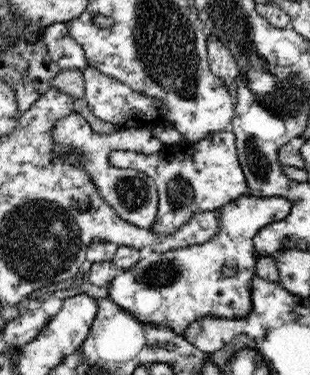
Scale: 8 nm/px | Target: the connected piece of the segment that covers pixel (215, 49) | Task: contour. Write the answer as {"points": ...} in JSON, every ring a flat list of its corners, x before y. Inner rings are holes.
{"points":[[214,35,207,36,207,56,214,75,224,80,228,91,235,103,237,84,235,79,240,73,237,61,234,59,228,46]]}

